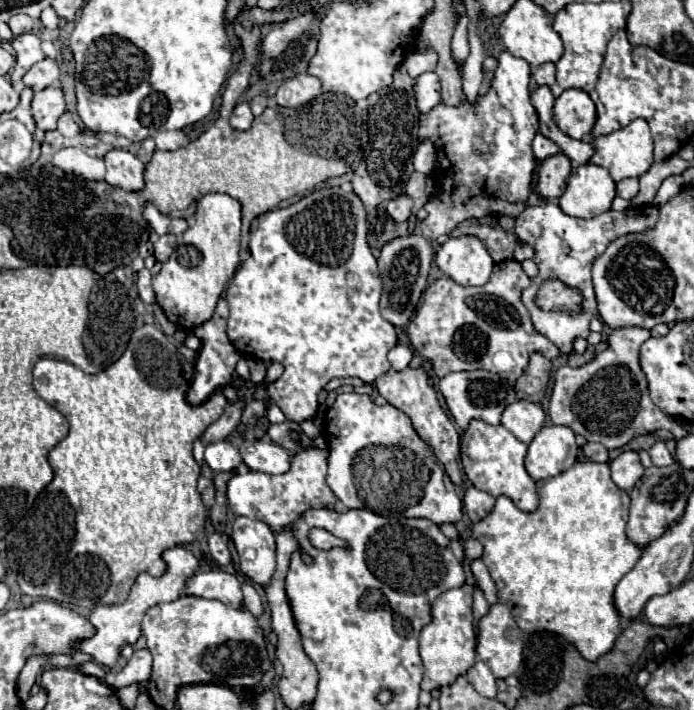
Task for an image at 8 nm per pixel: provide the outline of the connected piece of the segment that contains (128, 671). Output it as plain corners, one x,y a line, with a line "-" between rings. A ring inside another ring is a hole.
139,649
133,653
133,657
129,659
129,663
123,671
107,673
103,681
113,689
121,689
121,687
127,687
131,683
143,683
149,677
151,677
151,651

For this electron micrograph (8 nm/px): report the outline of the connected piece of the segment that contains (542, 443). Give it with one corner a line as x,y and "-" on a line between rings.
545,425
529,443
525,469
533,481
555,477
577,461
575,433
565,425

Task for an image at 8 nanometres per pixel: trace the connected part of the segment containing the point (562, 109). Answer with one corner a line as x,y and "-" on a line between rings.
567,89
557,97
553,119
557,127
573,139
583,139
591,133
597,111
593,99
581,89

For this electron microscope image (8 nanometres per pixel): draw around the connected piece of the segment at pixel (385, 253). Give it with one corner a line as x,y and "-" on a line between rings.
407,235
395,237
381,247
381,257
377,259
381,279
383,279
383,295
381,295
381,315
395,327
405,327
413,317
421,293
427,287
427,277
433,261
431,241
423,235

